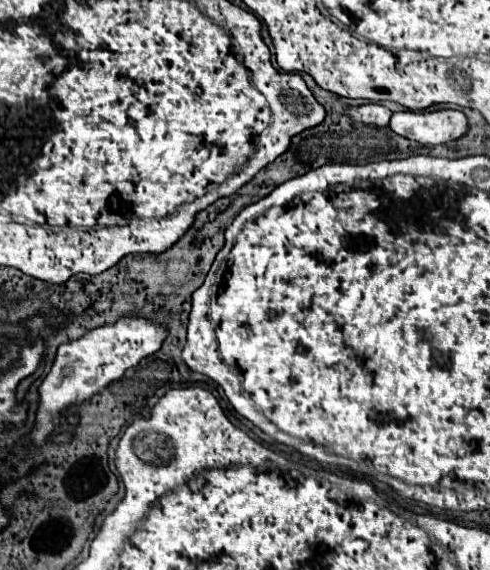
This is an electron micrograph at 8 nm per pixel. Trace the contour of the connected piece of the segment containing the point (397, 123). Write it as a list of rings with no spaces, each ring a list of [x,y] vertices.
[[[457,109],[405,111],[393,113],[389,127],[405,139],[435,147],[461,139],[469,131],[469,121],[465,113]]]

